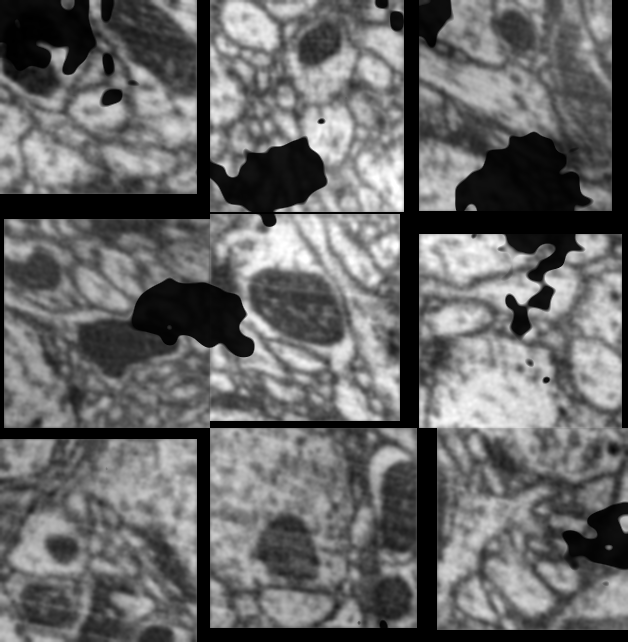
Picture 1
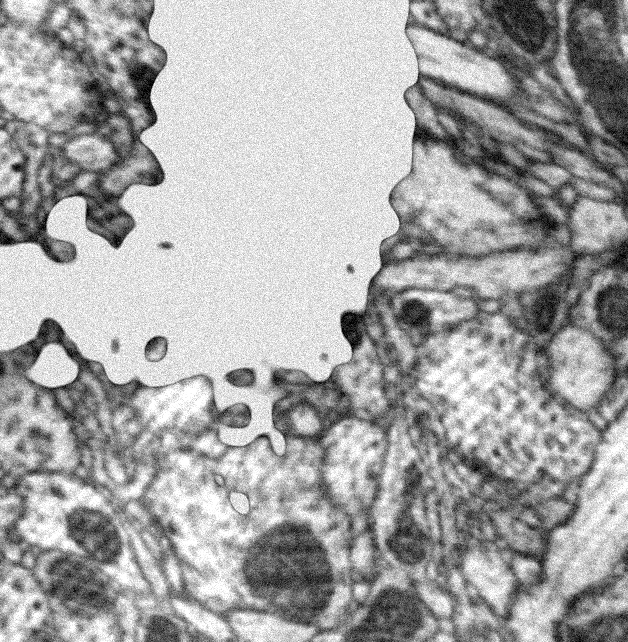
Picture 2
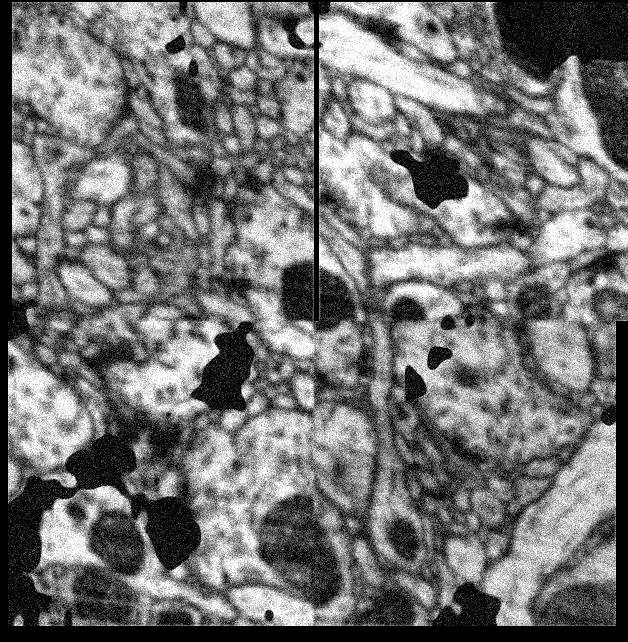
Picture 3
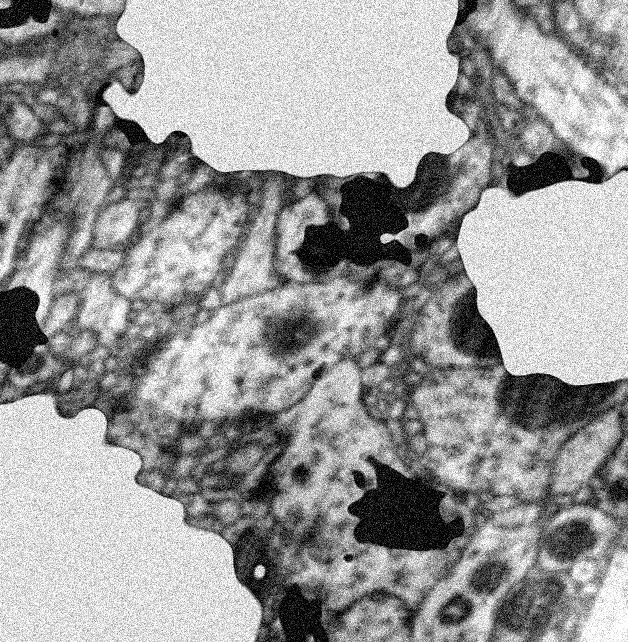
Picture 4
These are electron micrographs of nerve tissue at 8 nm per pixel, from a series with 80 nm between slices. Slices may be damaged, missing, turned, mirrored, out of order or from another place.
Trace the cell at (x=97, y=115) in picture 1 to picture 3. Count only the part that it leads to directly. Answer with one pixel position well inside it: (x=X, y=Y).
(x=108, y=180)

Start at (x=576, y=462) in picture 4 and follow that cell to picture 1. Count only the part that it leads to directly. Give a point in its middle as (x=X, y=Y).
(x=296, y=612)

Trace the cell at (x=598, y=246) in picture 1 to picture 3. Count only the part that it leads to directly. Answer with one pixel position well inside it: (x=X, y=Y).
(x=572, y=230)

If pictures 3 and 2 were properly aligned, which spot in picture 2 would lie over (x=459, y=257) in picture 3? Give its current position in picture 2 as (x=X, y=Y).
(x=464, y=262)

